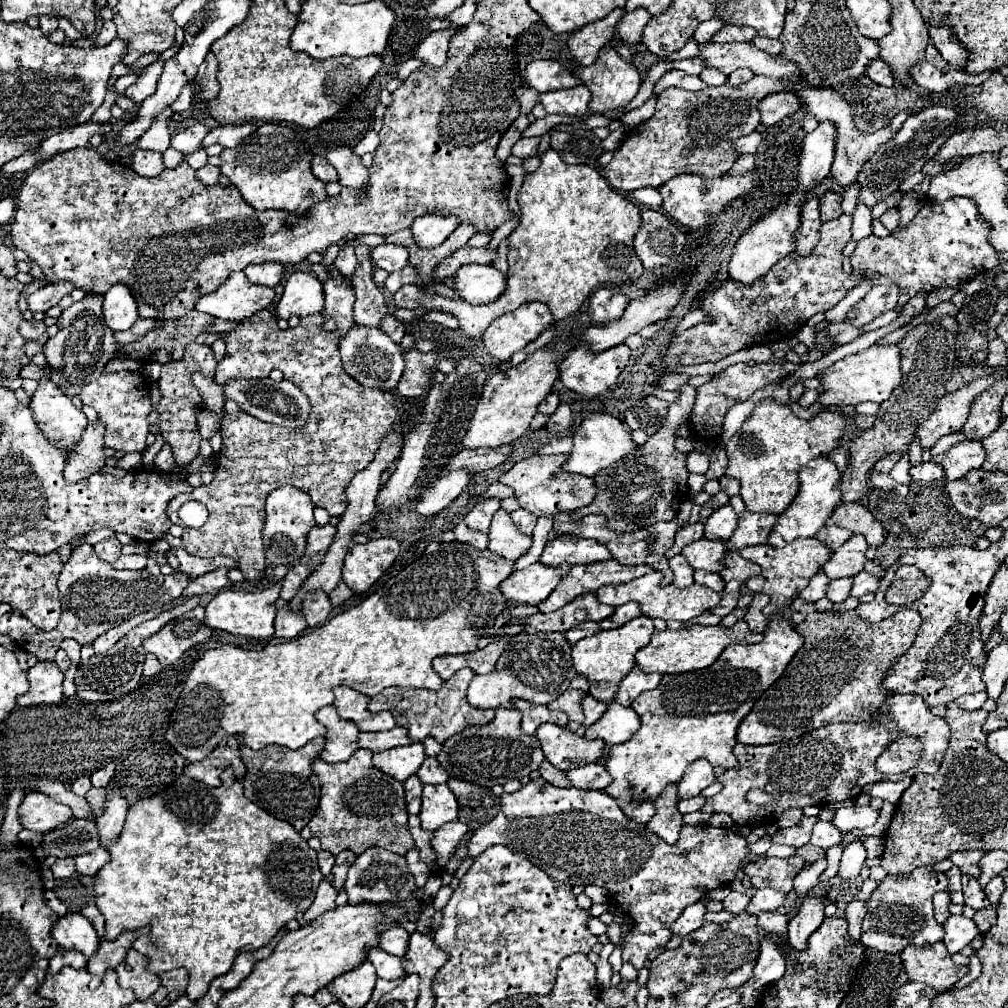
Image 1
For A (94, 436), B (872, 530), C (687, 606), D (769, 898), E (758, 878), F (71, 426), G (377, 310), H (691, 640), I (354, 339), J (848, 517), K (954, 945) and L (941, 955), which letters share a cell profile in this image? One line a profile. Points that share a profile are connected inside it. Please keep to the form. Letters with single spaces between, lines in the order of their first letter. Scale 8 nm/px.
A
B J
C
D
E
F
G
H
I
K
L

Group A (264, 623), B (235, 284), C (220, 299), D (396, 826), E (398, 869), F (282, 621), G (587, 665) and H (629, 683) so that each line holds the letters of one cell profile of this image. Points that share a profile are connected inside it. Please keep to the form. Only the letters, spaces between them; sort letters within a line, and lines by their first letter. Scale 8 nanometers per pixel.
A
B C
D
E
F
G
H

